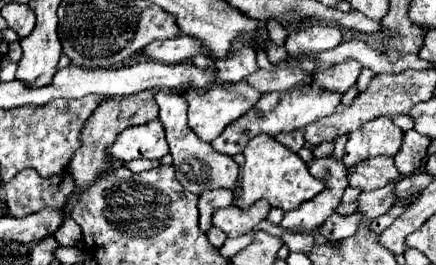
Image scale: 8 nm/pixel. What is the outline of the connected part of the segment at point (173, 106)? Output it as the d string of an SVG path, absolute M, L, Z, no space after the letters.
M154 92L154 100L160 106L158 118L164 124L168 148L170 148L170 154L174 158L176 178L182 182L182 186L186 186L194 194L202 194L204 190L210 190L210 188L216 188L216 186L232 190L236 186L236 178L238 178L238 164L230 156L220 154L210 144L202 142L188 128L188 122L186 122L186 108L188 108L186 98L182 94L174 94L174 92Z

